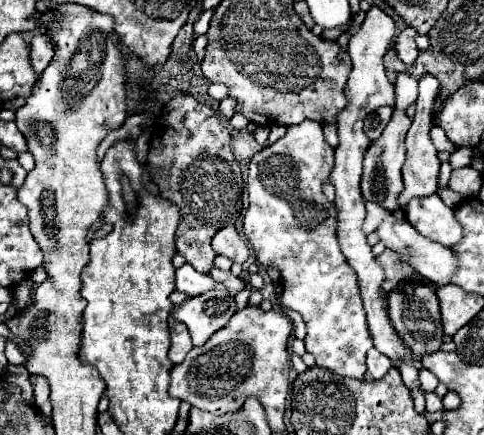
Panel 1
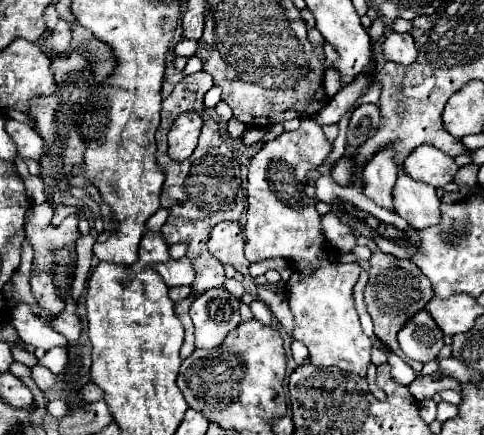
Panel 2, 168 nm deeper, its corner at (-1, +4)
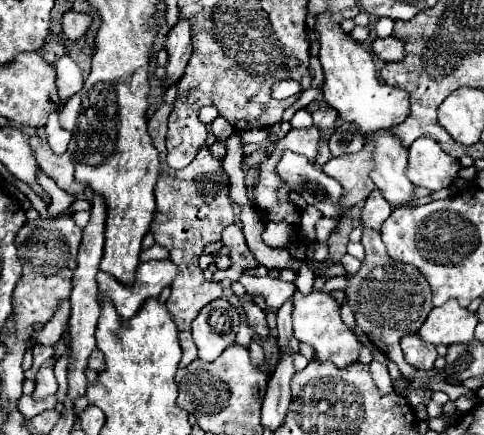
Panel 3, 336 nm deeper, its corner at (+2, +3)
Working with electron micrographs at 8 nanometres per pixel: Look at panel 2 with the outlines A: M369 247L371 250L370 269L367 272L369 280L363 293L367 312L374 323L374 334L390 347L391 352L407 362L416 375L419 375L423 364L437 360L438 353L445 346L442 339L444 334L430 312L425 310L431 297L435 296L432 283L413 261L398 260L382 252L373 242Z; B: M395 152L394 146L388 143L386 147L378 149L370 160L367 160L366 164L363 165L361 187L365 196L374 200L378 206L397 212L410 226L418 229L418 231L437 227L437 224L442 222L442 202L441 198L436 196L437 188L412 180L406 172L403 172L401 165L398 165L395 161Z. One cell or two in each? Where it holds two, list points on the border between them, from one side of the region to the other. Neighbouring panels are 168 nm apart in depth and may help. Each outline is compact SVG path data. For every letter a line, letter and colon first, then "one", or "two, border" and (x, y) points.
A: two, border (424, 309), (416, 311), (396, 333), (397, 344), (401, 351), (422, 364)
B: two, border (400, 168), (392, 191), (393, 208), (395, 210)

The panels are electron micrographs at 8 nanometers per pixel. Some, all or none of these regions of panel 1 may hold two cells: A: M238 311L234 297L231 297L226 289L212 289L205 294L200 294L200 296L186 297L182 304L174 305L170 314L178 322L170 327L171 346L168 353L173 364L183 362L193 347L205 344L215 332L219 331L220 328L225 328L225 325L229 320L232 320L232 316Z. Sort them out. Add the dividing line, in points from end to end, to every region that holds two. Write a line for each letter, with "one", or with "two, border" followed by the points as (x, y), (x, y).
A: two, border (178, 322), (180, 321), (187, 328), (194, 346)

